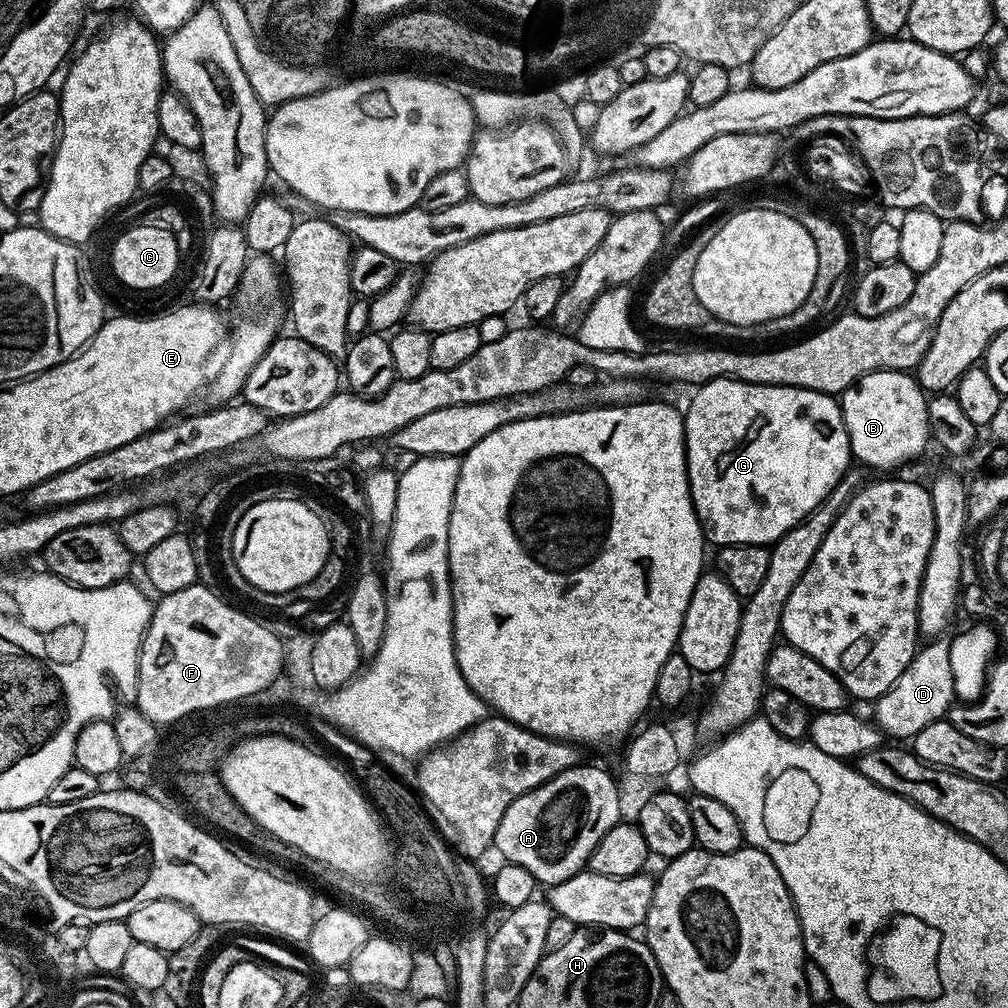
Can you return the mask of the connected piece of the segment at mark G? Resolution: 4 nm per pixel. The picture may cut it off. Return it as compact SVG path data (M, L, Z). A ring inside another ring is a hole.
M712 380L709 384L699 385L695 389L696 397L688 404L688 412L683 413L684 417L684 451L688 457L688 489L692 491L692 505L696 511L696 516L700 520L700 527L703 528L705 537L709 541L712 540L716 546L723 546L726 544L766 544L773 545L778 538L782 538L782 534L786 534L786 530L790 530L797 522L804 520L806 514L810 514L810 510L814 510L814 506L821 504L824 499L830 494L830 490L834 490L834 486L844 476L845 472L849 471L850 465L853 463L854 457L852 454L852 447L850 446L850 438L848 431L844 425L844 415L840 409L840 401L835 395L827 392L819 392L818 390L806 390L805 388L795 388L794 386L774 386L773 384L751 384L750 382L742 382L741 380Z

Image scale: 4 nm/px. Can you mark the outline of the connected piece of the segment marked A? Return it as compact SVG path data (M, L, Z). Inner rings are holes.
M581 762L570 770L562 770L542 786L510 802L506 814L502 814L502 822L498 822L494 848L504 855L503 859L507 863L526 866L536 881L551 886L566 882L566 878L585 871L590 854L594 854L598 842L602 842L604 835L618 823L621 823L621 819L617 777L612 777L604 768Z

